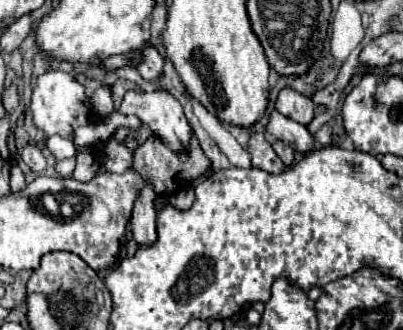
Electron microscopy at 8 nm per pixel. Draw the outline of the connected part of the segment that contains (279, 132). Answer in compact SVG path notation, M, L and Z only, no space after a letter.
M278 110L270 112L268 124L266 124L266 132L272 134L274 138L286 142L294 150L302 150L304 154L316 148L314 136L306 130L306 126L300 124L300 122L294 122L292 118L282 116Z

